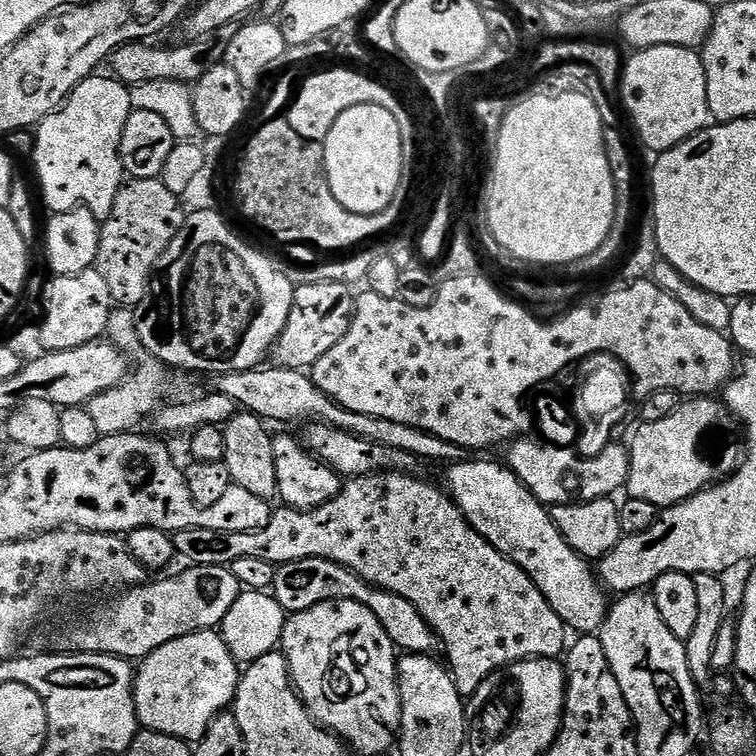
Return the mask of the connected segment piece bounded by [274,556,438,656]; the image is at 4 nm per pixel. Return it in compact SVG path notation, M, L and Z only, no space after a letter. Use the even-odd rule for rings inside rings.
M311 556L298 562L279 565L276 570L274 595L288 614L310 610L310 606L318 606L331 600L358 602L371 610L378 622L382 622L382 630L386 630L390 642L395 644L401 653L426 656L435 653L435 648L437 651L436 632L426 622L426 618L418 614L418 606L414 606L414 602L406 602L406 598L398 594L390 594L374 584L367 584L361 576L338 562Z

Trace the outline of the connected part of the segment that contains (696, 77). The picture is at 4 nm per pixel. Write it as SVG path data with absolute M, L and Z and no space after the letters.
M654 46L633 51L631 55L620 78L618 96L624 99L624 108L641 142L652 154L668 152L695 132L709 127L706 70L699 51L682 46Z

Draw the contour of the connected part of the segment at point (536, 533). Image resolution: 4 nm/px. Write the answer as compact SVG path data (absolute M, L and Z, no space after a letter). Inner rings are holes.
M469 458L461 463L453 464L447 469L448 484L446 483L447 495L460 507L460 513L468 520L468 525L479 534L483 540L490 542L510 562L514 562L525 574L542 590L546 602L562 618L562 622L576 634L596 634L604 625L608 617L610 596L600 583L594 568L583 556L578 555L564 541L558 526L552 520L551 511L540 503L534 494L515 476L503 463L495 464L492 460L475 460Z

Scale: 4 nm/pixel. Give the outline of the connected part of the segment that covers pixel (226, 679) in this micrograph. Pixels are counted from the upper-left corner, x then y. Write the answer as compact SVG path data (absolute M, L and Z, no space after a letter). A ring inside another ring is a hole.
M209 630L207 632L195 632L194 634L186 634L174 642L166 642L166 646L158 646L158 650L154 650L150 655L145 656L143 660L139 661L138 667L135 669L132 697L136 703L136 719L150 732L161 732L162 734L173 736L185 742L201 740L206 734L206 730L210 726L212 719L220 715L221 712L225 711L225 709L235 701L236 688L240 684L241 675L241 665L231 656L231 652L227 649L226 642L223 640L219 631Z

